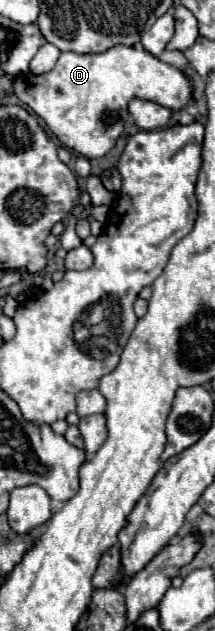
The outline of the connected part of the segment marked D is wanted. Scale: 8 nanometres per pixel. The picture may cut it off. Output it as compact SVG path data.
M118 44L100 54L62 52L56 66L50 72L44 72L44 74L26 72L18 78L24 82L24 86L16 88L16 96L46 122L46 126L56 134L62 146L86 158L100 158L116 144L118 136L122 134L128 102L132 98L152 100L170 110L180 110L182 106L186 106L186 102L192 96L192 84L182 72L160 62L158 58L154 58L150 52L146 52L140 46L124 46L124 44Z

